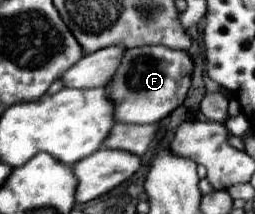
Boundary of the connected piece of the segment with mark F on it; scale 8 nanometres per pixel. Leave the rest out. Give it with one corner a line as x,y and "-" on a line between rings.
167,46
129,48
115,78
107,86
115,102
115,120
127,124
155,124
163,120
187,98
193,68
195,62
187,50
173,50

